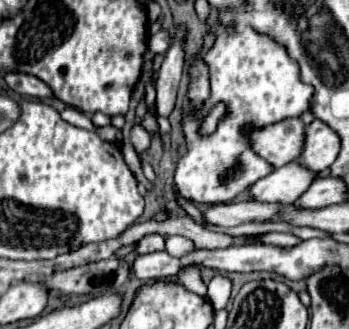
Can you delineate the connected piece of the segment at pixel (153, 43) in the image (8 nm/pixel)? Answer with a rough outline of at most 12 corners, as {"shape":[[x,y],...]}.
{"shape":[[159,31],[149,37],[153,53],[165,53],[171,45],[171,33]]}

